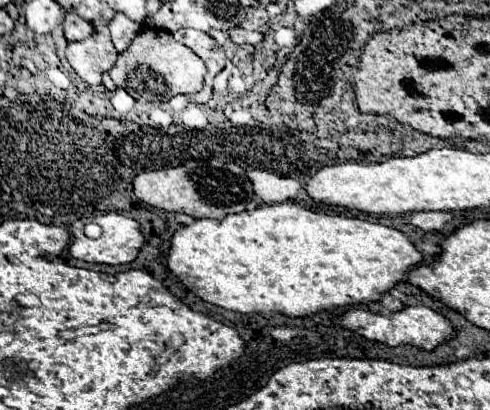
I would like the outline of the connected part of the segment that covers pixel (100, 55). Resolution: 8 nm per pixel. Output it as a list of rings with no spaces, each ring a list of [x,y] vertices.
[[[98,30],[82,42],[70,42],[66,48],[66,60],[74,72],[92,86],[102,82],[102,74],[114,66],[116,58],[118,52],[106,30]]]

